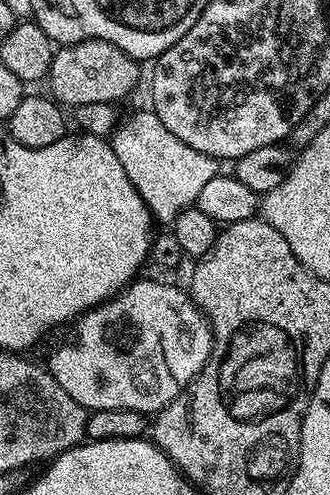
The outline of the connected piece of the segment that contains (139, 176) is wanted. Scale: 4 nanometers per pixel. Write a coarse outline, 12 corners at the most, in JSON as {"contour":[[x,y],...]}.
{"contour":[[151,110],[110,141],[149,213],[164,224],[222,168]]}

